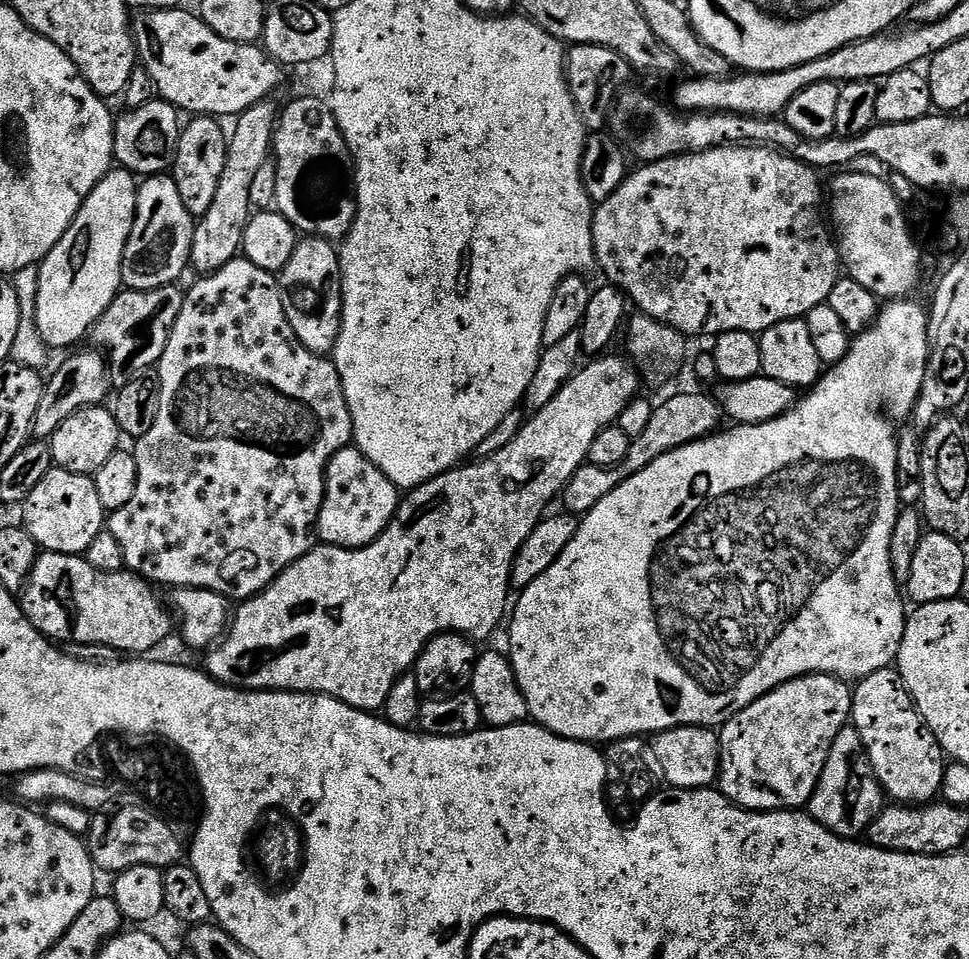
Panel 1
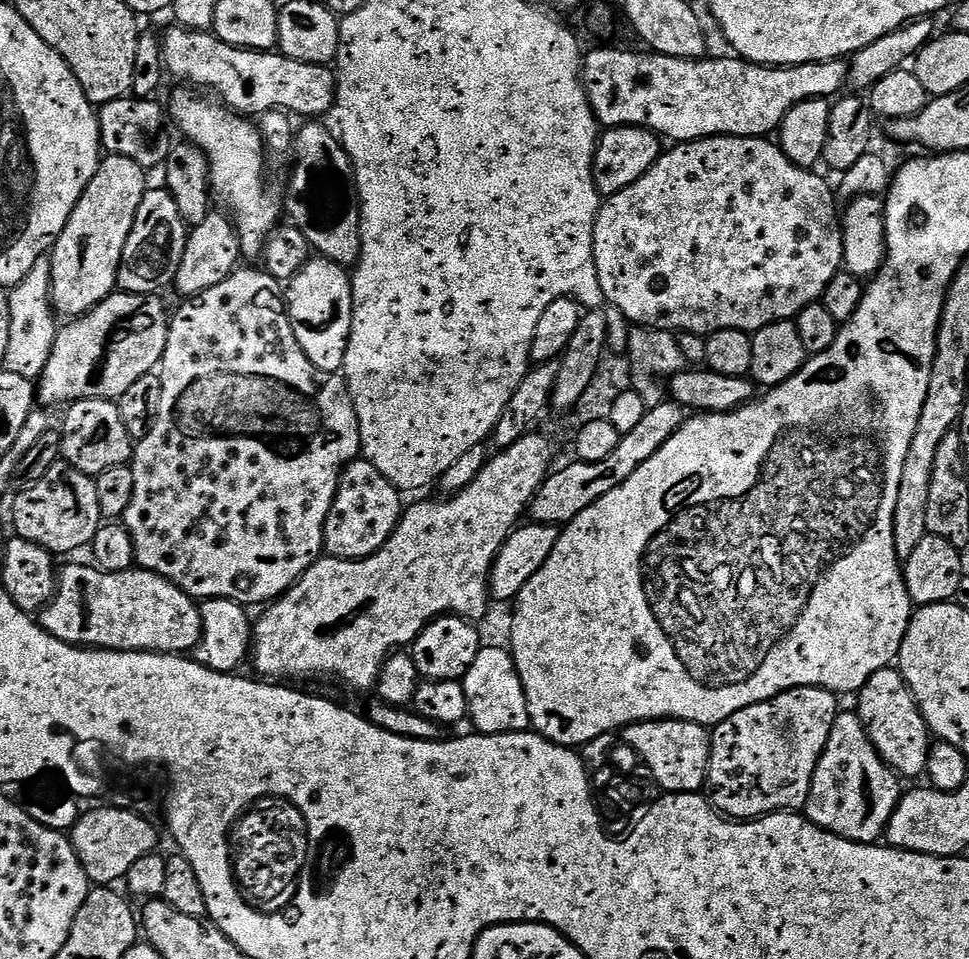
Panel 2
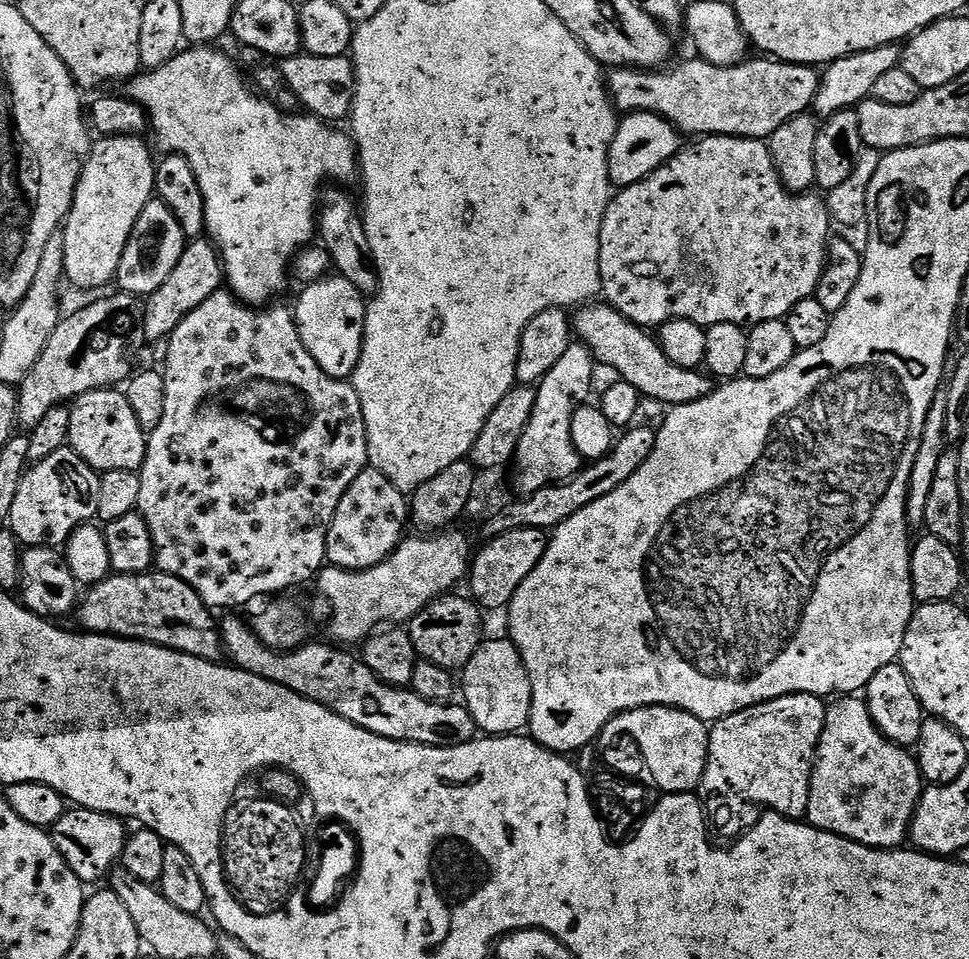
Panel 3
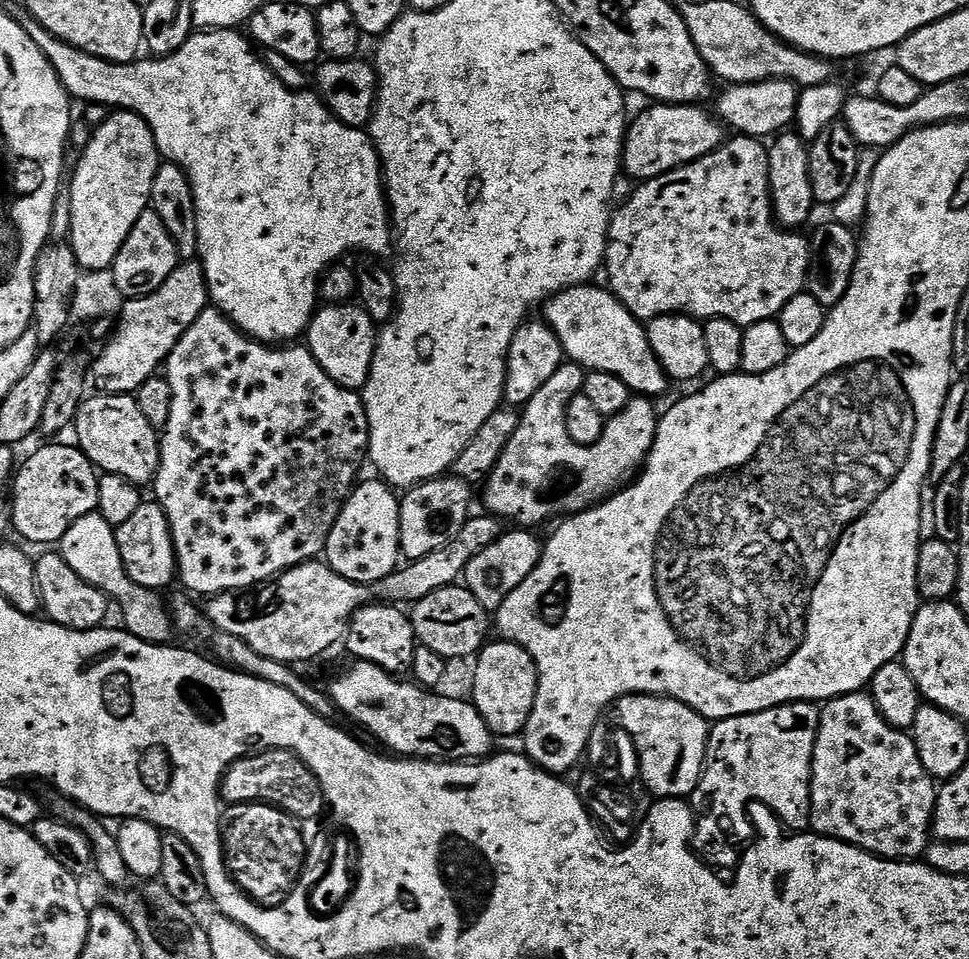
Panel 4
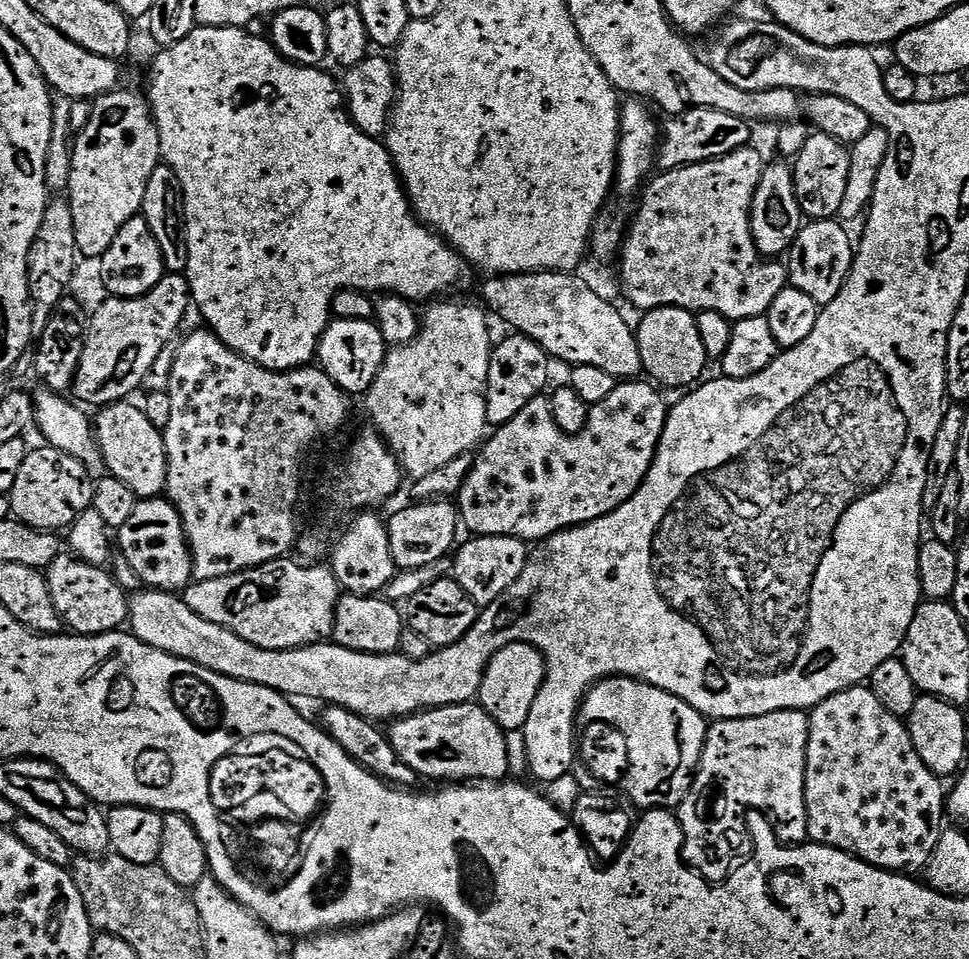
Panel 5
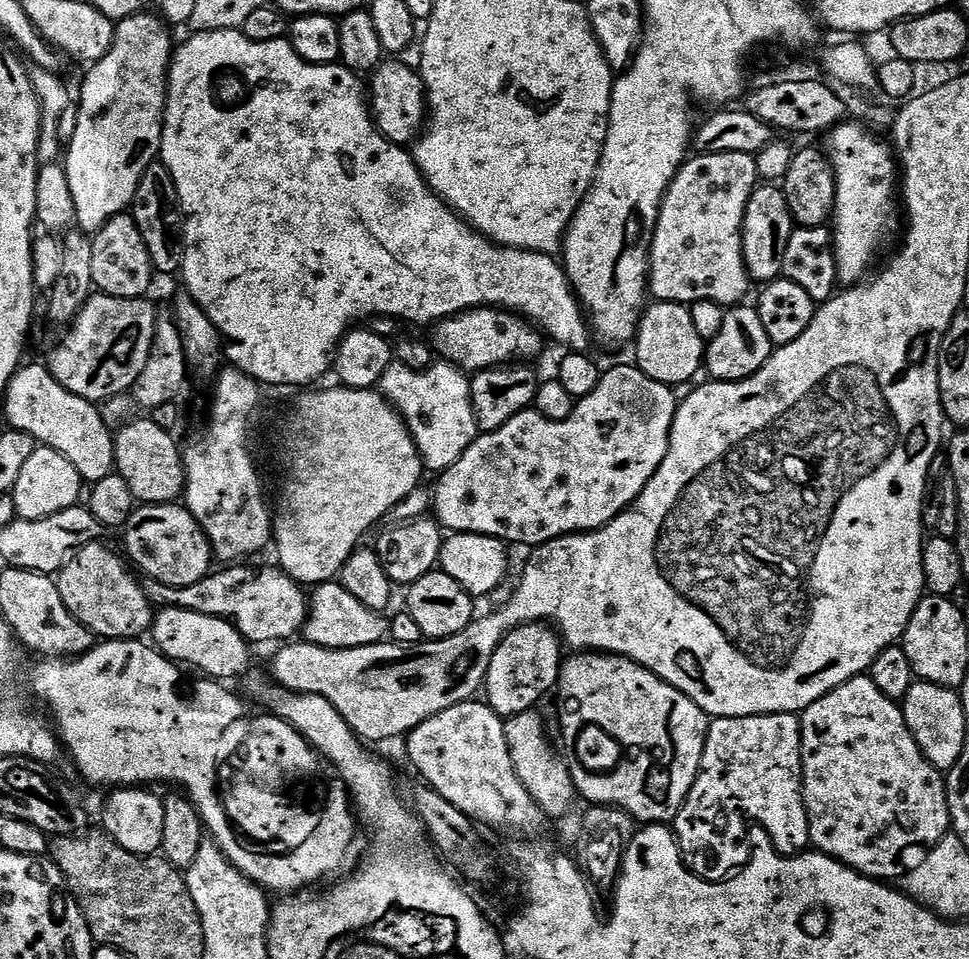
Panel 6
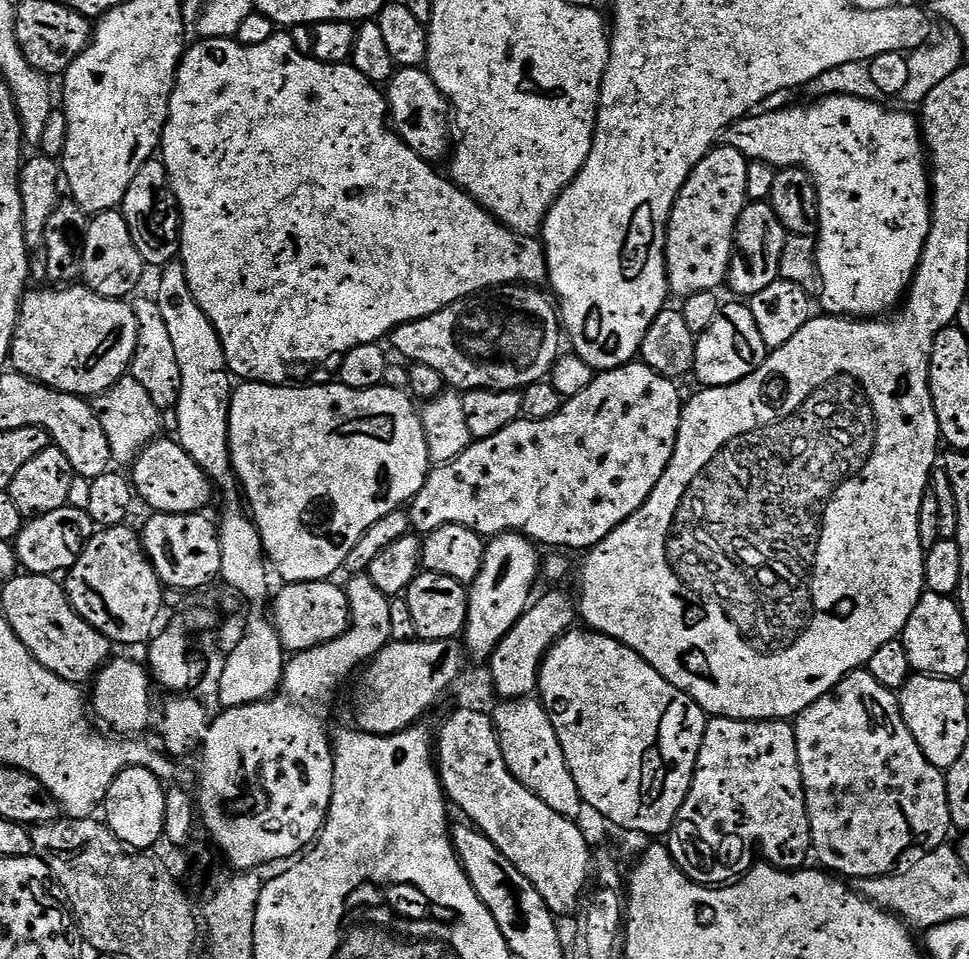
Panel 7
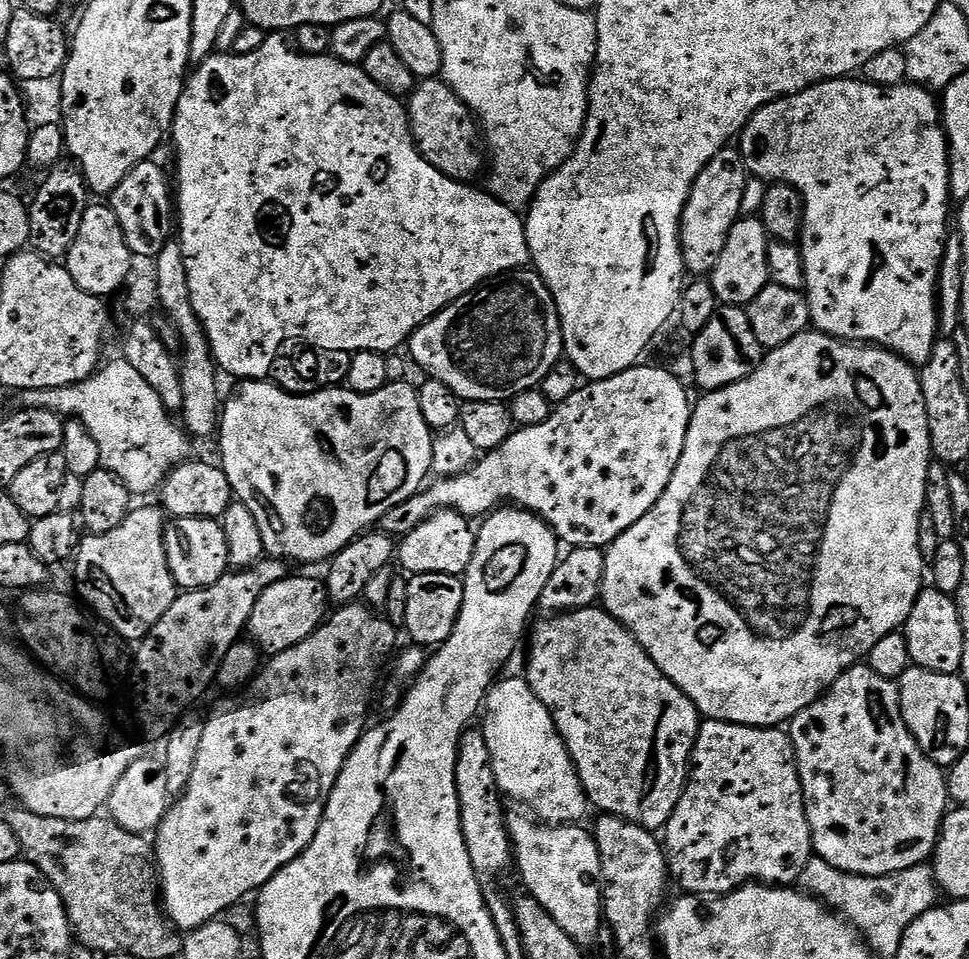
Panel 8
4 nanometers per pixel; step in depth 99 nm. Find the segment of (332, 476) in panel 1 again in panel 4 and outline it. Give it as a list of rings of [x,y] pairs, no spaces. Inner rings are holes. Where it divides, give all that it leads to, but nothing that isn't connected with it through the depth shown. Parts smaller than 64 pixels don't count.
[[[379,478],[362,480],[353,487],[341,506],[322,556],[329,567],[342,578],[369,585],[377,584],[379,580],[386,578],[391,572],[396,571],[401,563],[401,497]]]

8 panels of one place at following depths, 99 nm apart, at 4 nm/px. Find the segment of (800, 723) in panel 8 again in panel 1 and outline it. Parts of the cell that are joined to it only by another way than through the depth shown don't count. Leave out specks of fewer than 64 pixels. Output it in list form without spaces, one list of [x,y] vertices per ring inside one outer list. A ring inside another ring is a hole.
[[[844,728],[834,738],[834,746],[830,746],[818,786],[806,805],[807,815],[841,838],[863,837],[886,807],[886,793],[872,775],[872,769],[862,763],[863,756],[864,744],[856,729]]]

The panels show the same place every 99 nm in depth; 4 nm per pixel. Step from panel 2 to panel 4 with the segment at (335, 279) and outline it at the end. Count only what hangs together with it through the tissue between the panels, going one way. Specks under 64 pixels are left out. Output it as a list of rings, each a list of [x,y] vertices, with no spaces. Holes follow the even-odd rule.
[[[359,303],[329,304],[321,307],[308,323],[306,347],[334,383],[343,388],[360,390],[370,378],[377,335],[377,324]]]

